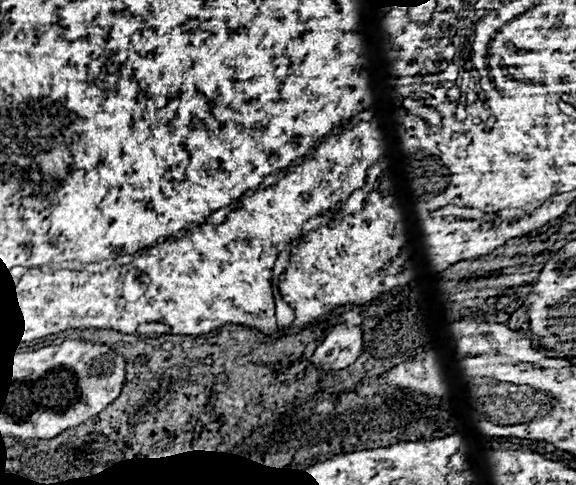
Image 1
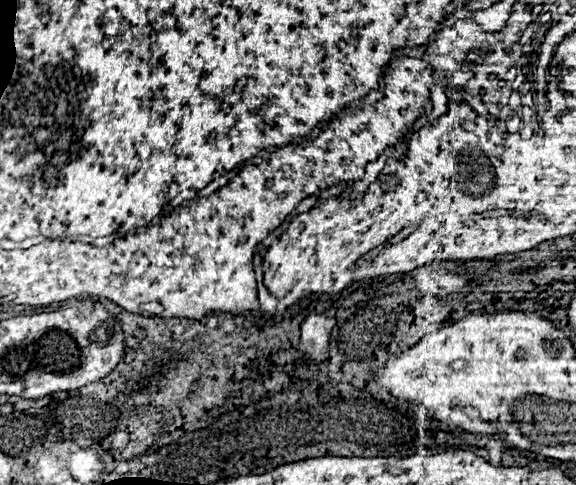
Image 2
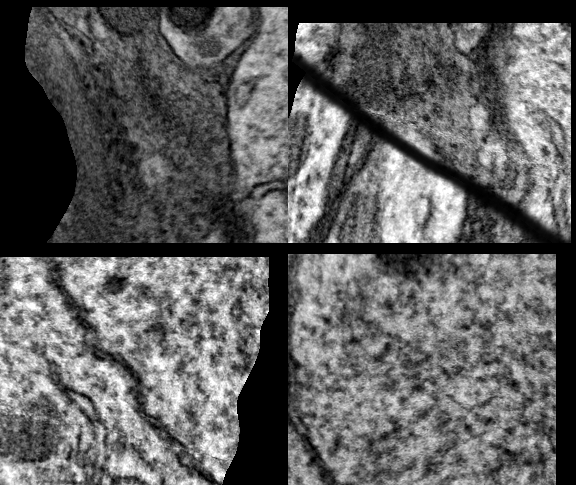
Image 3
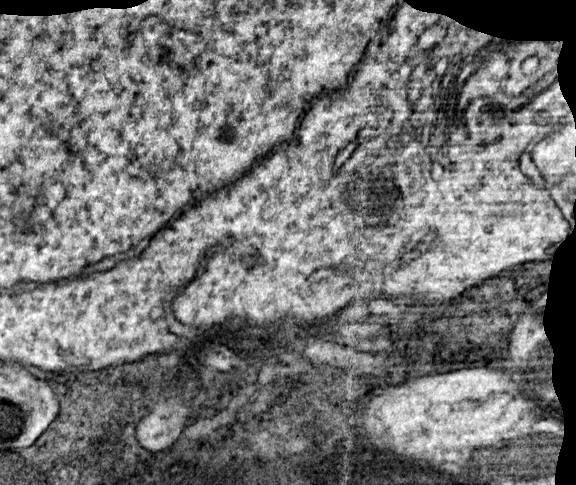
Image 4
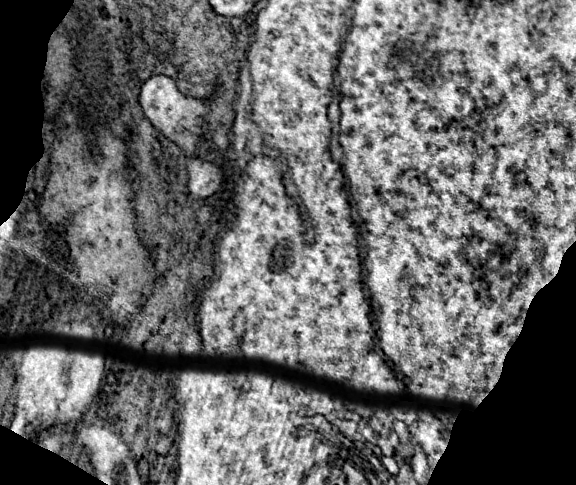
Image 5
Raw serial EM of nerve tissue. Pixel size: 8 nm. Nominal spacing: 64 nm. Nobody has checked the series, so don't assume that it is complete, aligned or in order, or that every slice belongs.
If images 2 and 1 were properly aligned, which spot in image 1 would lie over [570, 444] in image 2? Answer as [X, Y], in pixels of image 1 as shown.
[543, 421]

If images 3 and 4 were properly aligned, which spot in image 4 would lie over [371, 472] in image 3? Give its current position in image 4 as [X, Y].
[178, 172]

